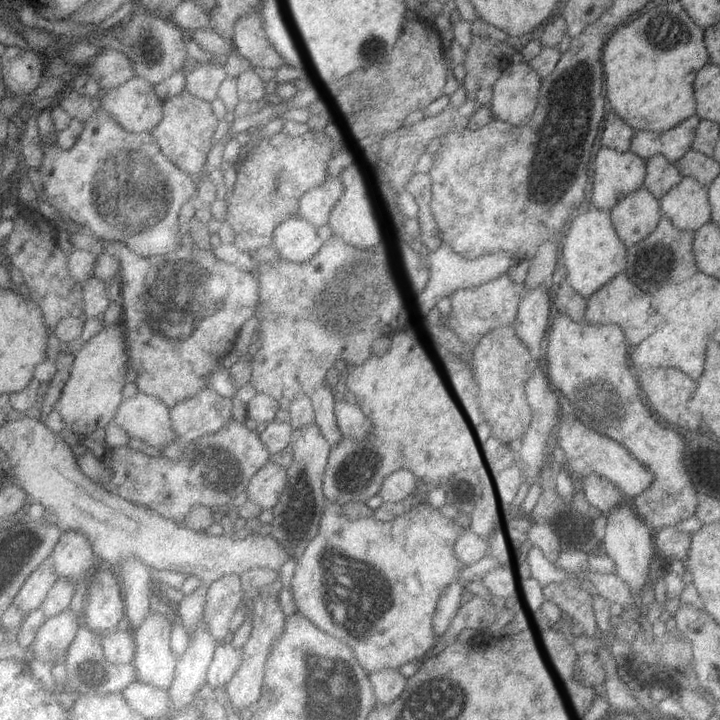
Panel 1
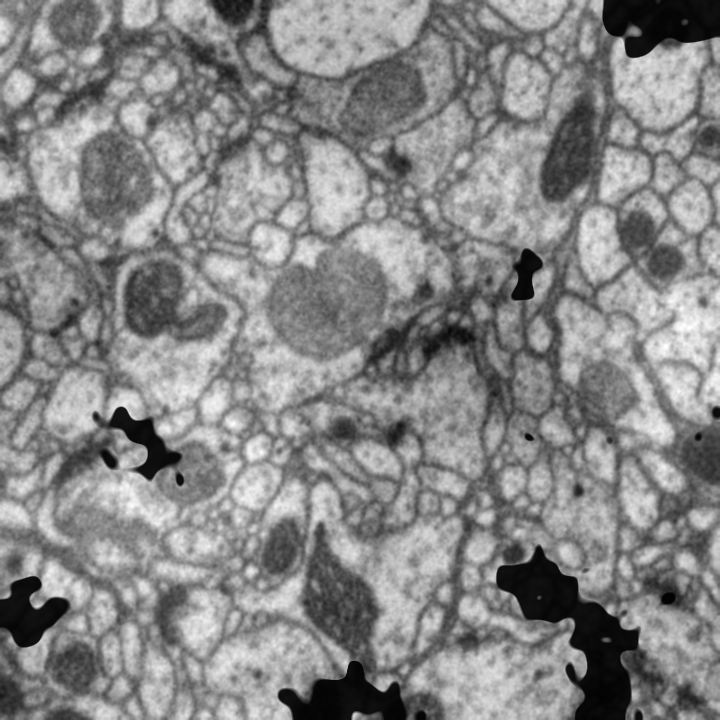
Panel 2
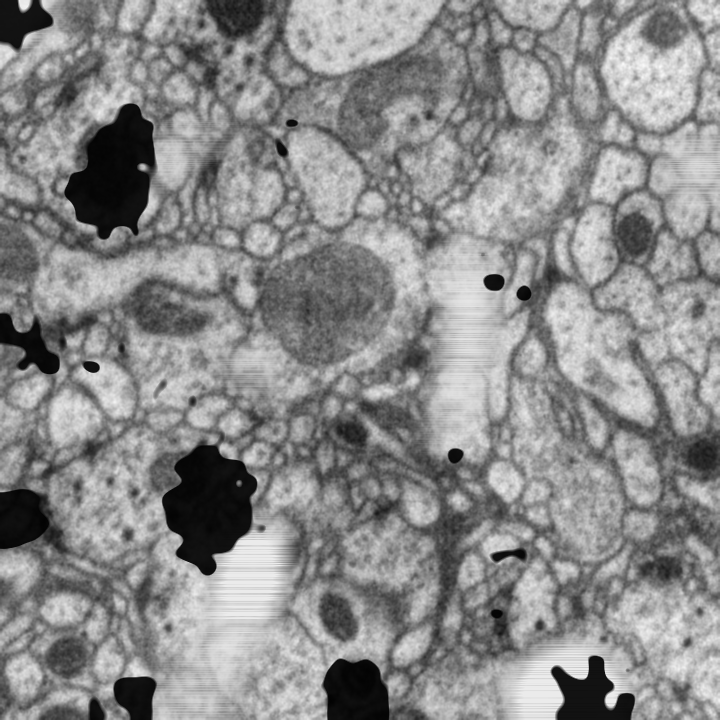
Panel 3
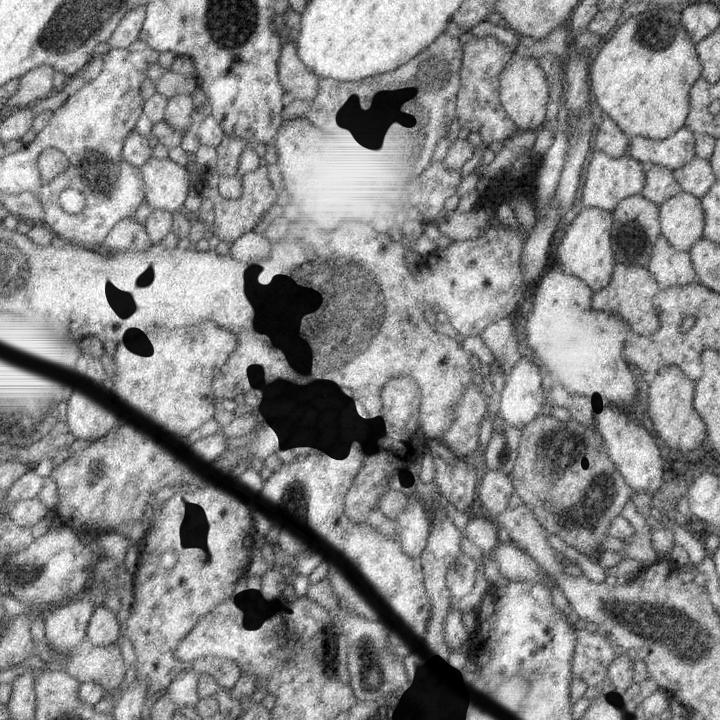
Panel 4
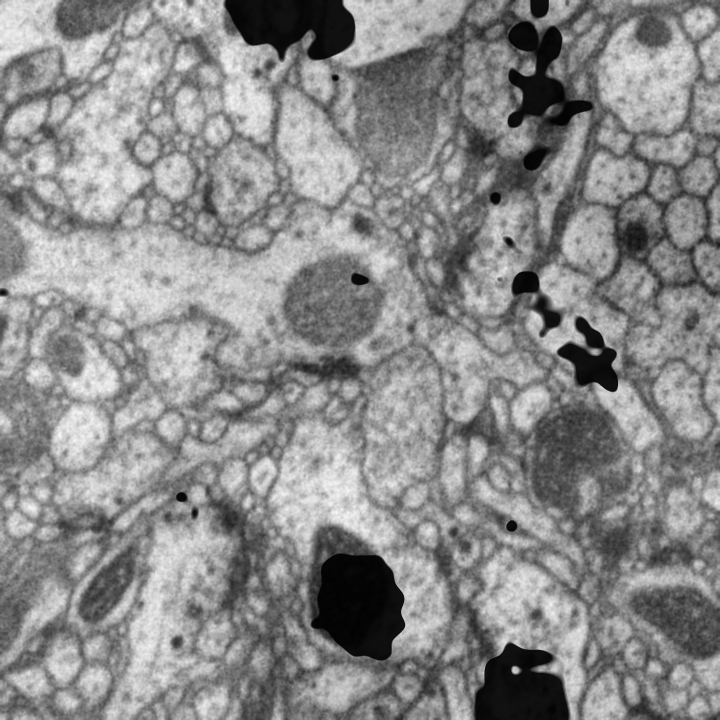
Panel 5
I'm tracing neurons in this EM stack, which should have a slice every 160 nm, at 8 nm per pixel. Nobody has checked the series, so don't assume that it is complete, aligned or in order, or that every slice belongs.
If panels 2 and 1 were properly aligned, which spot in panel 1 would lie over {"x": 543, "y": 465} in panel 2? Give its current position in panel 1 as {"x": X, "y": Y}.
{"x": 531, "y": 470}

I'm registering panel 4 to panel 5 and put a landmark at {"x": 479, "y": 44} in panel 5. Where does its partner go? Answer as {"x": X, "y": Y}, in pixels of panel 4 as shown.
{"x": 476, "y": 49}

